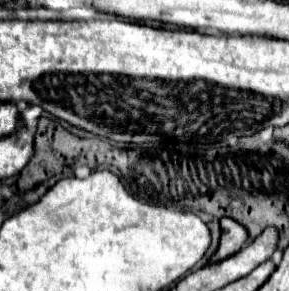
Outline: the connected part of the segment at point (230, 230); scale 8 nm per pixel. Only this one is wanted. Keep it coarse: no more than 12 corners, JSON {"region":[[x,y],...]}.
{"region":[[229,216],[221,218],[221,244],[211,262],[237,252],[249,242],[247,228]]}

